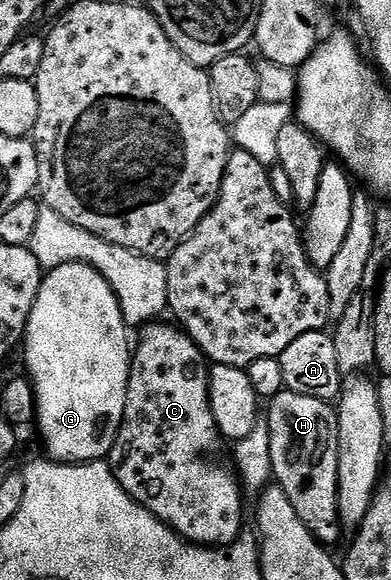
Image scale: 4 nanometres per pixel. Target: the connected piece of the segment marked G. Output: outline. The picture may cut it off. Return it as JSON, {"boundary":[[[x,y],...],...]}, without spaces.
{"boundary":[[[69,262],[60,268],[49,271],[42,279],[42,287],[36,296],[36,304],[32,304],[32,312],[28,316],[26,325],[26,337],[24,339],[24,351],[26,350],[26,370],[34,387],[34,404],[36,407],[36,427],[42,433],[46,441],[46,450],[51,459],[63,464],[77,464],[79,462],[100,462],[109,459],[112,448],[116,444],[116,436],[120,432],[120,424],[124,420],[124,408],[126,407],[126,393],[128,392],[128,380],[130,379],[130,364],[132,361],[132,338],[124,316],[120,312],[120,304],[116,300],[116,292],[104,280],[104,276],[96,268],[92,268],[83,262]]]}

